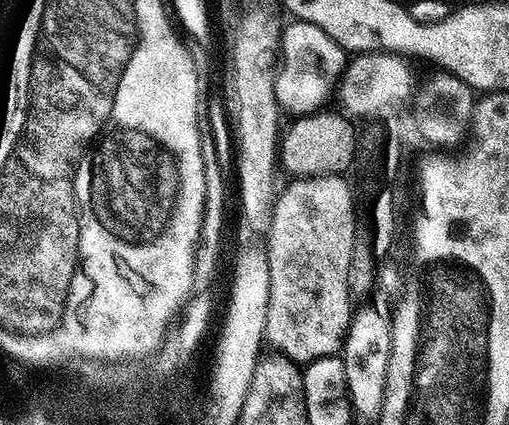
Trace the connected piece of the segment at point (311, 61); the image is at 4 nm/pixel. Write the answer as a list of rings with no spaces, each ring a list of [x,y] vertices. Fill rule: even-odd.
[[[293,20],[282,29],[280,37],[280,60],[276,71],[274,88],[280,107],[300,116],[320,109],[331,87],[338,81],[346,67],[347,53],[322,29],[314,24]]]

